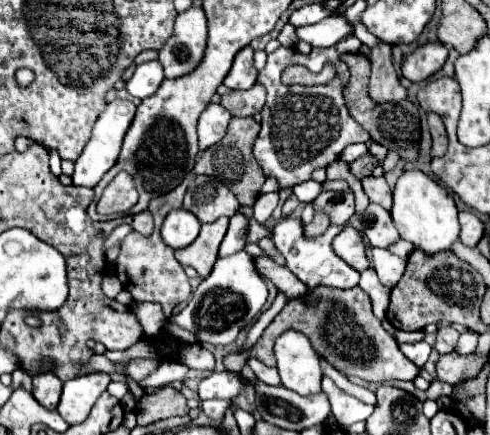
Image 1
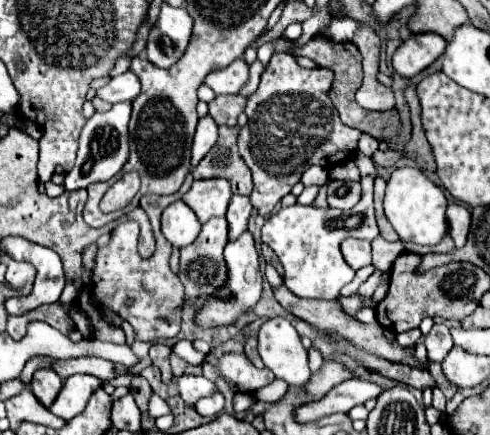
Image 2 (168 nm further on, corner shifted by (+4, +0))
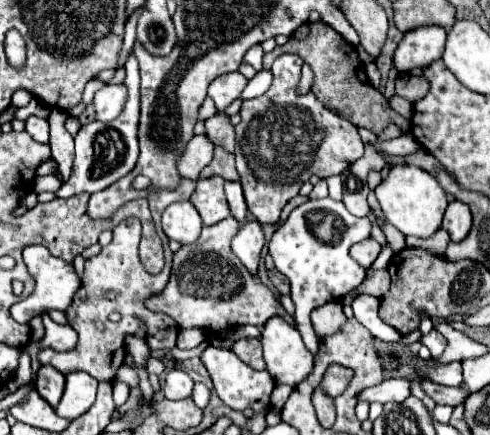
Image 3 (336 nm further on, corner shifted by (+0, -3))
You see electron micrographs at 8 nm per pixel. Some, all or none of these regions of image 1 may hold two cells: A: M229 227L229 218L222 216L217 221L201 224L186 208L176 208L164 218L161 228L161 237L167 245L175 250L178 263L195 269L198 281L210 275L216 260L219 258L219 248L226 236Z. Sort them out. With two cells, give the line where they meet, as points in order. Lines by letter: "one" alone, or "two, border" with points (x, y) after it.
A: two, border (201, 224), (198, 234), (186, 246), (175, 250)

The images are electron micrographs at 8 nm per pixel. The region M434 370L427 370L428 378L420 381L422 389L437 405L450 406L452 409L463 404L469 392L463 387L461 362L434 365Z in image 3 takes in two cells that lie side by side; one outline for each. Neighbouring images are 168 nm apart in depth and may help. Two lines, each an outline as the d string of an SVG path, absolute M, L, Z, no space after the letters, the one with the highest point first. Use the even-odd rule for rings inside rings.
M461 362L451 364L434 365L434 370L427 370L430 381L443 386L457 387L463 385L463 371Z
M429 378L420 381L422 389L437 405L450 406L452 409L463 404L468 398L469 392L466 387L457 386L443 386L436 382L430 381Z

